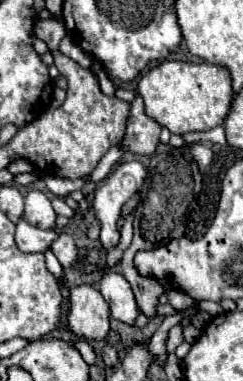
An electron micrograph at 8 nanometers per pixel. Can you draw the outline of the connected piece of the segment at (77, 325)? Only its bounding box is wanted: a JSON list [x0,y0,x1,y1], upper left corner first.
[69,284,109,340]

